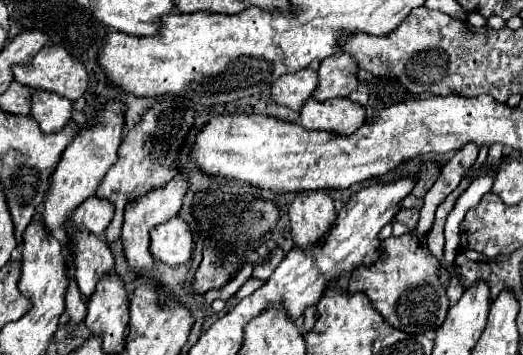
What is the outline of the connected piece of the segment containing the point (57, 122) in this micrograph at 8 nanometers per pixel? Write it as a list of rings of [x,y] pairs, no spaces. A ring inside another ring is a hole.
[[[35,91],[31,95],[31,117],[45,133],[61,131],[71,119],[71,101],[49,91]]]

